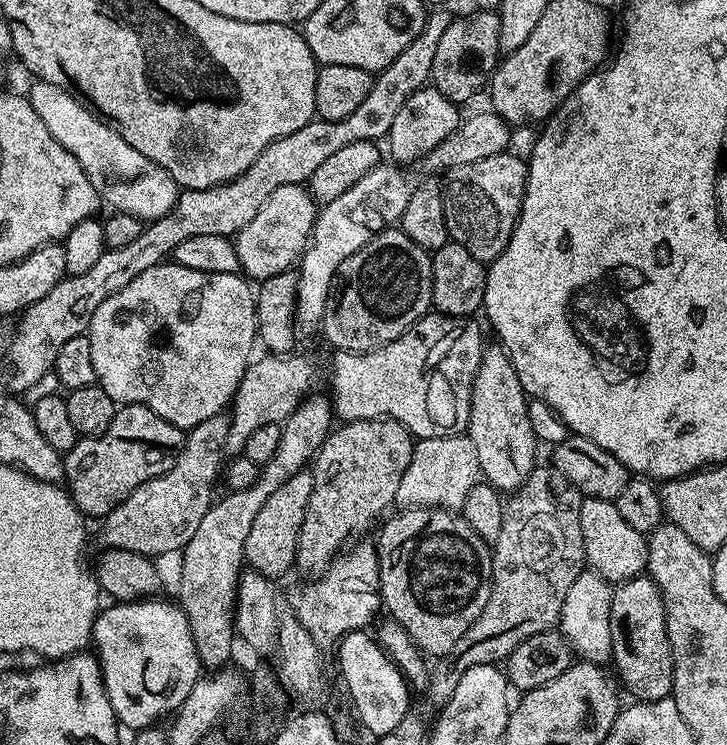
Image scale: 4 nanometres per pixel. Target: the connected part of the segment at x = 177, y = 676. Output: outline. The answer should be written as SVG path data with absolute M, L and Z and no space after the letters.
M141 598L113 603L113 608L105 607L101 611L92 627L90 644L93 649L96 647L94 655L100 662L106 698L110 698L116 719L125 729L151 728L159 725L163 716L171 717L182 702L186 702L186 694L194 690L202 675L200 655L183 608L179 603L172 601L171 604L168 600L160 599Z

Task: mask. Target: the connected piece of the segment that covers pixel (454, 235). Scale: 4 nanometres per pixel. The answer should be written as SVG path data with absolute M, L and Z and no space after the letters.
M511 151L494 154L494 158L482 158L482 162L470 162L466 166L447 169L448 181L443 181L444 213L446 230L449 237L457 244L464 244L474 258L491 262L502 254L510 242L510 234L520 217L520 207L524 201L524 191L528 181L528 165L523 159L512 156Z

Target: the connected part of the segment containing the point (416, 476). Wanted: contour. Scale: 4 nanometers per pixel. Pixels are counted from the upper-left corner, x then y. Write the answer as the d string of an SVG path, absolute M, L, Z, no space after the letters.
M467 434L416 440L412 445L410 466L406 466L406 474L402 474L402 482L398 482L396 504L401 509L460 510L463 509L470 490L474 490L474 486L481 483L481 480L478 450L474 450L474 442L470 442Z

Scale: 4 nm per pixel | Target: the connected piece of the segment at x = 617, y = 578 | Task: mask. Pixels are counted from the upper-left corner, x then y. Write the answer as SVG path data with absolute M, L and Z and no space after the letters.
M597 496L581 499L580 525L587 567L610 585L625 584L648 567L648 541L645 533L634 530L618 510L616 503Z

